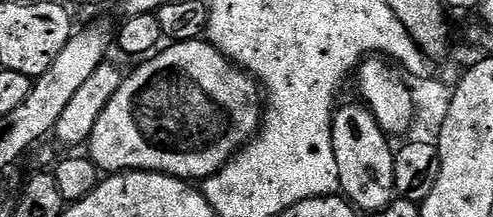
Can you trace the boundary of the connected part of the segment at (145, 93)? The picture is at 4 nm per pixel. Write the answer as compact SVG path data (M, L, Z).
M209 41L175 42L159 49L153 56L147 57L131 74L127 73L122 79L120 88L112 100L100 112L100 120L96 120L96 128L92 132L88 143L89 157L94 159L102 172L133 172L135 170L149 170L152 174L168 174L172 178L183 180L205 180L215 174L225 162L229 162L243 145L250 141L258 133L264 117L264 98L260 93L260 87L249 74L240 66L234 65L230 59L225 58Z

